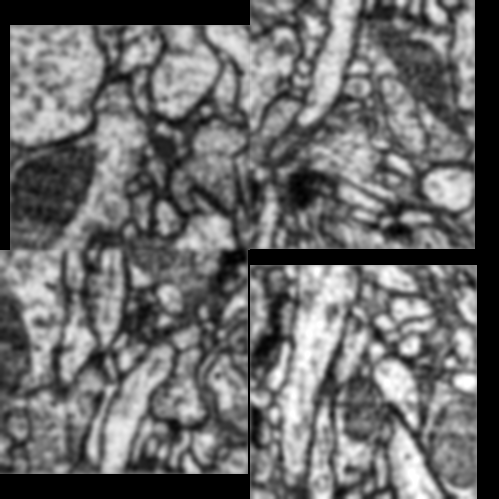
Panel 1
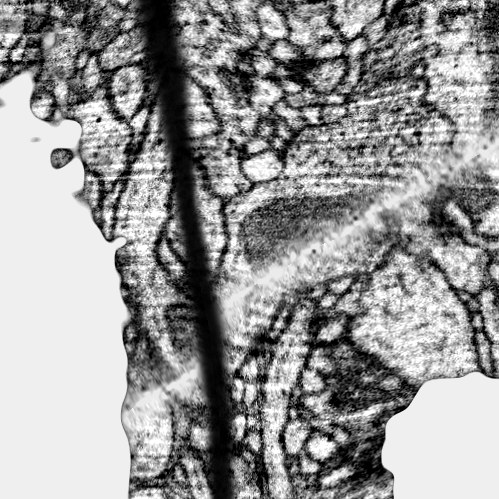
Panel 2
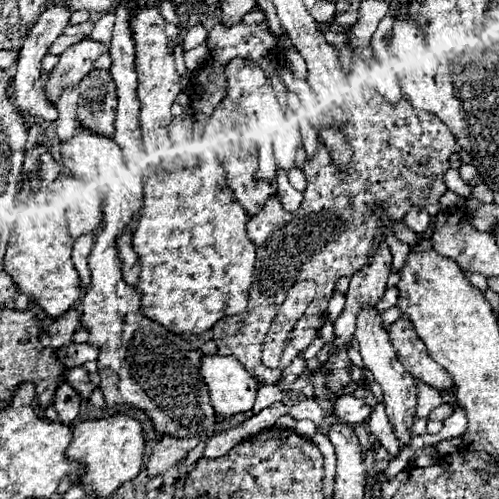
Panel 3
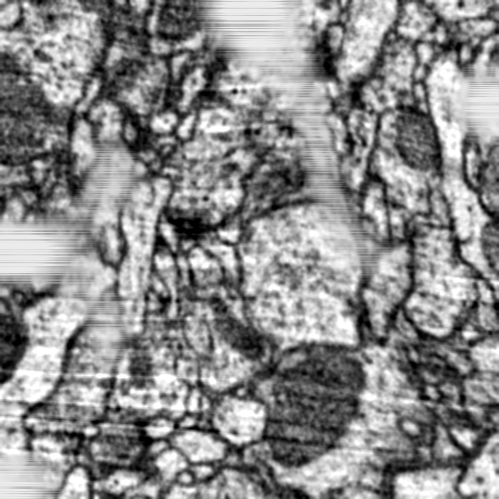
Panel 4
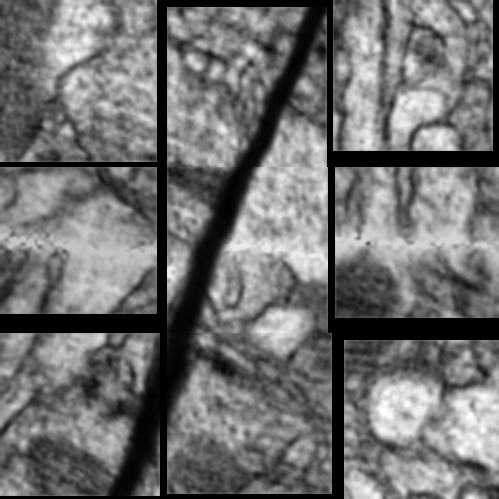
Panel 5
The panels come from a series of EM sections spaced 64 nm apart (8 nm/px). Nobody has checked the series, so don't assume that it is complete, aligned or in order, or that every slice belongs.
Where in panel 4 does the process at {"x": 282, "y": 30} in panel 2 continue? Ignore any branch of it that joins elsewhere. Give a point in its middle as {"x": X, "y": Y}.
{"x": 196, "y": 82}

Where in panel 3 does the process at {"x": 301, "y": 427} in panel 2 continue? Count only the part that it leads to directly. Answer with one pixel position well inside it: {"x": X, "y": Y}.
{"x": 348, "y": 410}

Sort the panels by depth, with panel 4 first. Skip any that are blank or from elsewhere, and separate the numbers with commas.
4, 1, 3, 5, 2

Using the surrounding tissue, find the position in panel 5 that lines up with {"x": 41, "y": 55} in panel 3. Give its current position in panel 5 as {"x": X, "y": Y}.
{"x": 486, "y": 22}

